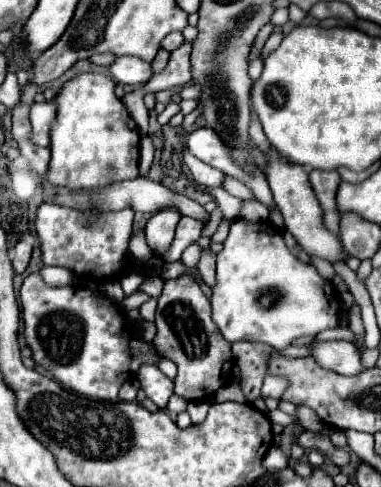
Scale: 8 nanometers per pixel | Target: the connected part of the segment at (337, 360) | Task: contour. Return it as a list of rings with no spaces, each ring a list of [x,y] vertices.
[[[319,342],[313,348],[313,358],[321,368],[343,376],[355,376],[363,372],[361,352],[351,342]]]

